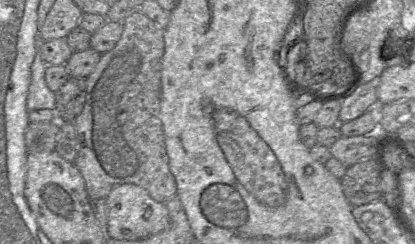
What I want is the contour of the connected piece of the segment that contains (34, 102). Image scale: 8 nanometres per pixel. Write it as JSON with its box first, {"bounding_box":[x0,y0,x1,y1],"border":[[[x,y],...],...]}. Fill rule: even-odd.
{"bounding_box":[27,52,56,112],"border":[[[39,52],[36,54],[31,67],[31,84],[27,96],[28,112],[41,109],[56,108],[55,93],[49,89],[45,81],[45,70],[48,65]]]}

